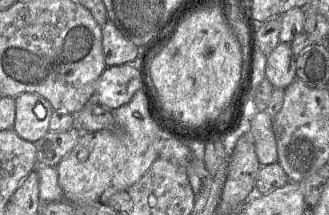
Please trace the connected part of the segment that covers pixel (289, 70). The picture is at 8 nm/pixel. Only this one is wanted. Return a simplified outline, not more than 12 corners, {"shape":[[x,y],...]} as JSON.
{"shape":[[279,42],[267,56],[265,76],[285,89],[296,78],[296,56]]}

